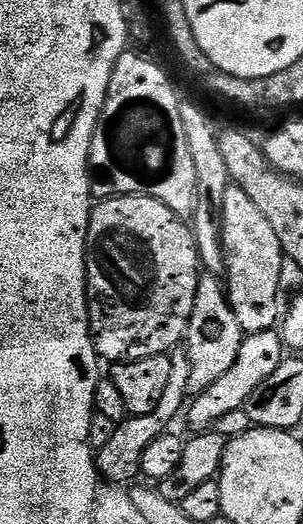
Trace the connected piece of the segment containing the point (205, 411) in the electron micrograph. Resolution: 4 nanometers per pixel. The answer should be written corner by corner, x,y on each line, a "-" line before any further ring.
279,329
247,335
238,352
238,360
234,360
234,365
226,371
226,376
222,376
222,380
214,380
214,384
210,384
210,388
206,388
203,394
195,395
191,399
186,410
186,418
188,414
188,422
193,426
191,429
196,432
211,431
216,422
222,420
222,416
227,416
235,410
243,410
254,388
270,380
270,376
274,376
274,371
284,363
285,357
286,347

